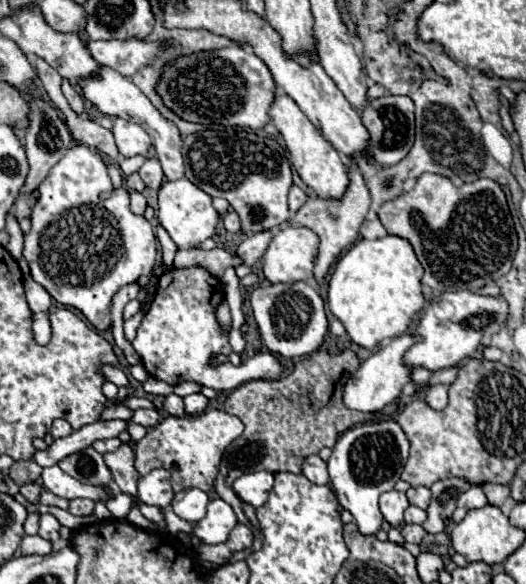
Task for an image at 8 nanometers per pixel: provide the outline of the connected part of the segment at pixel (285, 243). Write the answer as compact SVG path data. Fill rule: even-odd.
M282 226L264 254L264 276L270 284L310 280L318 252L318 236L310 228Z

